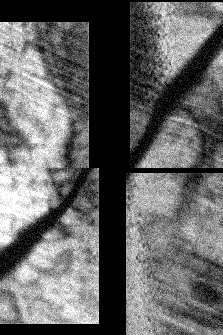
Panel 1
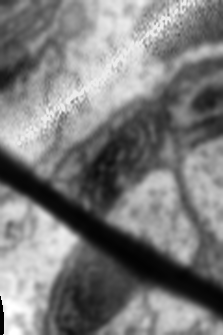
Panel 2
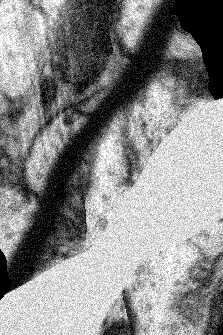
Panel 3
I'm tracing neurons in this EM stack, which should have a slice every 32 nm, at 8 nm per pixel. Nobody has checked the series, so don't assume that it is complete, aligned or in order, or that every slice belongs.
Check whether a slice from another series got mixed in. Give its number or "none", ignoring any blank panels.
none

